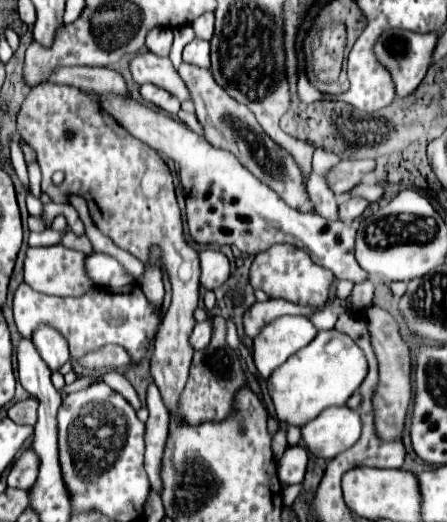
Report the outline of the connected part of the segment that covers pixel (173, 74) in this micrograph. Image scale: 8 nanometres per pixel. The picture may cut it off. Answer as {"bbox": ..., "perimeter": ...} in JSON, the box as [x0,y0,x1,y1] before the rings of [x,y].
{"bbox":[130,51,190,101],"perimeter":[[[140,51],[130,61],[130,73],[138,85],[158,85],[176,95],[180,101],[190,97],[184,81],[178,77],[178,71],[172,67],[168,57],[158,57],[152,51]]]}

